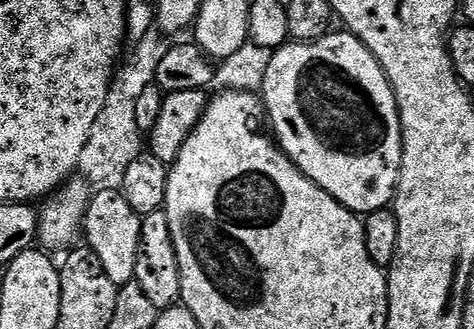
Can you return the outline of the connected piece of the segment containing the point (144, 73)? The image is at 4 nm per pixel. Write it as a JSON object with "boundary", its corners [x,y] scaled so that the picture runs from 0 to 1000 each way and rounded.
{"boundary":[[[323,88],[281,140],[287,146],[281,149],[270,191],[255,195],[238,264],[228,277],[224,319],[215,325],[215,340],[207,343],[207,359],[190,392],[169,480],[167,523],[200,584],[255,578],[264,556],[266,514],[302,468],[304,410],[291,392],[287,368],[289,313],[302,274],[323,261],[335,191],[342,173],[350,173],[357,140],[357,122],[335,91]]]}

